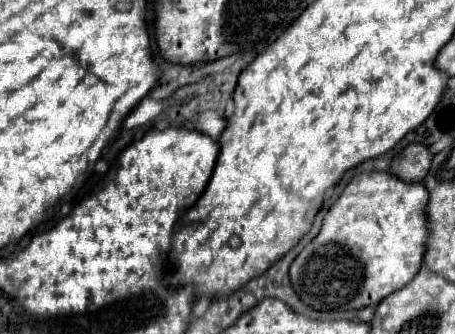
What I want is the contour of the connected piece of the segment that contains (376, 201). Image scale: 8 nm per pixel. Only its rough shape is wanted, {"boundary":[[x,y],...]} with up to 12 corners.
{"boundary":[[360,172],[290,266],[316,310],[376,306],[428,248],[428,190]]}

